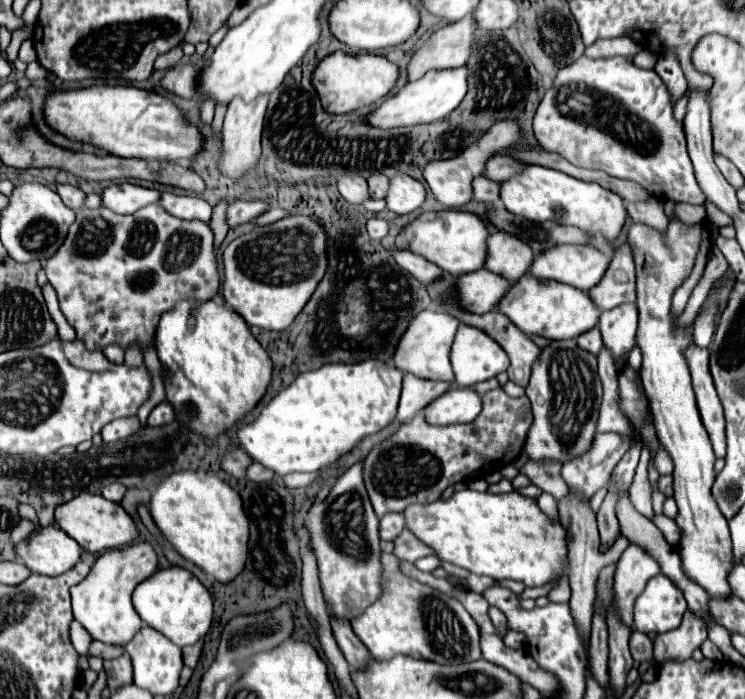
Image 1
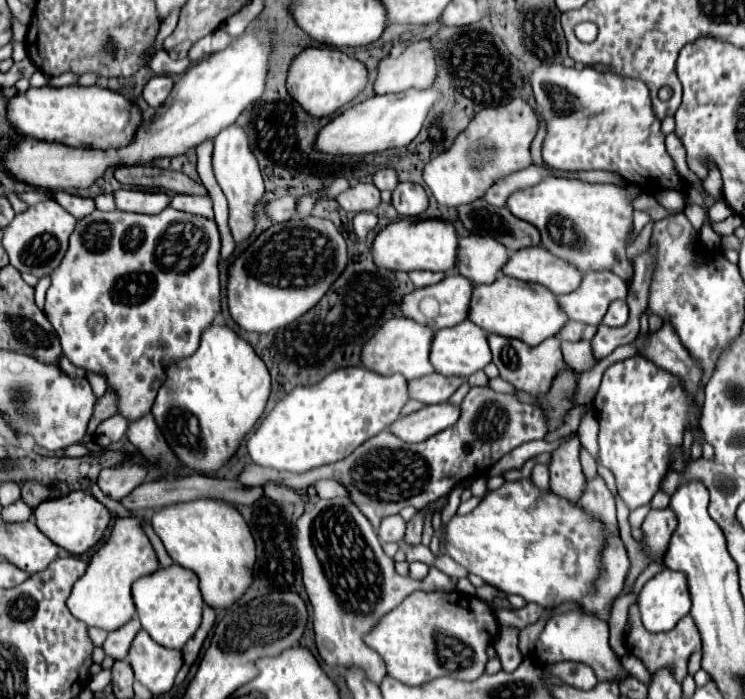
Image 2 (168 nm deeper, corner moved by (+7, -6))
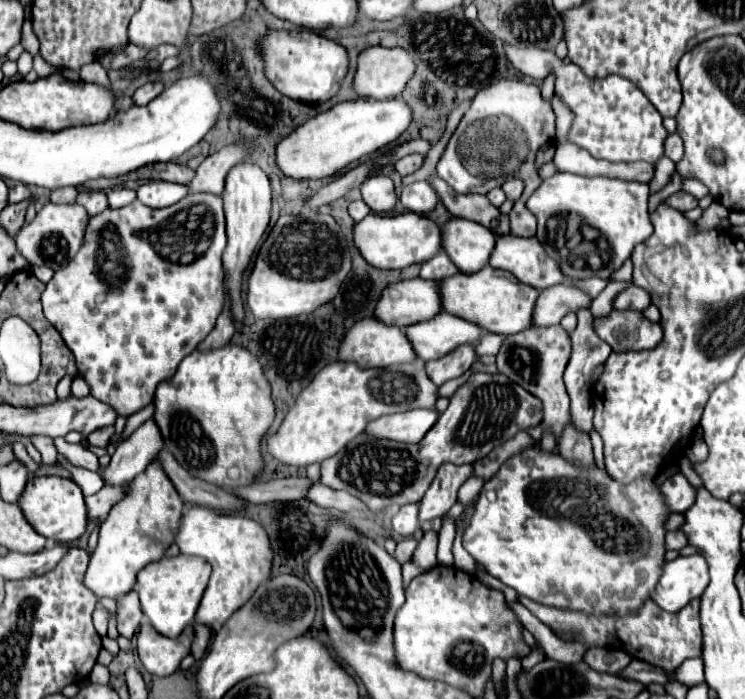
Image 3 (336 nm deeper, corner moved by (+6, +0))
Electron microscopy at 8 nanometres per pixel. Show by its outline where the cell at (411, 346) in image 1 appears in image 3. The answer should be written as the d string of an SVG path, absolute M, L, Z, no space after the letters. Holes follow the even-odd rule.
M369 318L353 324L353 328L349 330L349 336L345 336L345 340L341 342L341 360L355 362L361 368L387 368L393 364L409 364L417 360L417 352L403 328L385 324L377 318Z

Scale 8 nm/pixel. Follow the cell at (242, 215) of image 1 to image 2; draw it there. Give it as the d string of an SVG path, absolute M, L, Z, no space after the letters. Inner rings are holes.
M284 196L284 198L270 202L266 206L266 212L270 214L270 218L274 222L286 222L296 216L296 204L298 204L298 200L294 196Z

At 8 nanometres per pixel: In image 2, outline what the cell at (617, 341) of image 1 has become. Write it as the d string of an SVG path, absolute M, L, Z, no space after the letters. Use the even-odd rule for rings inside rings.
M616 300L612 302L612 306L608 308L604 320L602 320L606 326L610 328L618 328L618 326L624 326L628 322L628 304L626 300Z

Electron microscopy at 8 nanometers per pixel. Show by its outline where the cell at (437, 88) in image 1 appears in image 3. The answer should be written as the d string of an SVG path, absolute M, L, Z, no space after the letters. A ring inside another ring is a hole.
M357 98L335 104L331 110L309 118L293 136L287 136L277 144L277 166L291 178L325 178L345 168L349 162L361 160L379 152L381 148L397 142L397 138L411 126L413 110L399 98Z

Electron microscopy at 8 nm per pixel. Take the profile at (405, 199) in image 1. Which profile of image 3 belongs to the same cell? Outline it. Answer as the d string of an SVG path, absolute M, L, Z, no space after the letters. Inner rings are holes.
M413 182L403 188L399 200L407 210L423 214L423 212L431 212L435 208L437 192L427 182Z

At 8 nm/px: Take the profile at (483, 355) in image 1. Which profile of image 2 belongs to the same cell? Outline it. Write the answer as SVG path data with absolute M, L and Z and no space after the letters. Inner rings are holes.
M470 320L460 322L460 326L438 330L436 338L432 338L432 354L430 354L434 370L444 376L464 376L464 378L482 370L492 360L486 336L488 332Z

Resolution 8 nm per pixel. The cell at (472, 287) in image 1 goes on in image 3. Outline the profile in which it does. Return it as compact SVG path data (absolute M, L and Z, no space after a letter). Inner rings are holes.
M401 280L385 288L377 302L377 318L387 324L397 324L399 328L431 320L441 312L443 300L437 280Z

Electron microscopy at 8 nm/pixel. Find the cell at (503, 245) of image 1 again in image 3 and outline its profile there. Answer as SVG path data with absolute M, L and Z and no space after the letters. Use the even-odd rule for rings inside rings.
M453 218L443 226L445 252L463 274L473 274L489 264L495 250L495 234L481 224Z

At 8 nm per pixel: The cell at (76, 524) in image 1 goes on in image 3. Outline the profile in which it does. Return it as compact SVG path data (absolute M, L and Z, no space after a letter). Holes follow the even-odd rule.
M41 476L37 480L29 478L29 488L25 488L25 496L21 496L19 506L29 516L29 524L41 532L41 536L67 544L73 540L79 540L89 522L89 512L85 504L85 496L81 494L83 490L69 478L59 478L59 476Z

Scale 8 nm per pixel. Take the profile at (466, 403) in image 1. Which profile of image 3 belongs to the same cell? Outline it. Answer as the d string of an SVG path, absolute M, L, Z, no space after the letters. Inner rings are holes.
M417 408L403 414L381 416L373 420L365 432L369 432L371 436L381 436L397 442L419 442L437 422L437 418L439 418L437 410Z

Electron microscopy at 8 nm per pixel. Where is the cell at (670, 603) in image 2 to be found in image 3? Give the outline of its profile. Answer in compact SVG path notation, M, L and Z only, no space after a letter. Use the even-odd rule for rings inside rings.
M697 554L695 556L679 556L671 562L665 562L663 574L661 574L657 586L653 588L651 600L665 612L679 612L691 600L699 598L701 592L707 588L707 584L709 584L709 572L707 572L705 560L701 560L701 556L697 556Z

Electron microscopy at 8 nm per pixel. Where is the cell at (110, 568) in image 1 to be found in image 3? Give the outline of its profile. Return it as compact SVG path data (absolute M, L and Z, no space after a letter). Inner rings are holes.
M157 460L149 464L149 468L141 476L137 476L137 480L129 484L129 488L133 488L133 492L129 492L129 496L125 496L121 504L115 504L113 512L109 512L109 516L101 524L99 542L95 552L91 554L91 562L85 574L85 586L97 596L97 600L119 600L121 596L131 592L137 572L143 566L163 558L181 520L183 502L171 480L161 472Z

